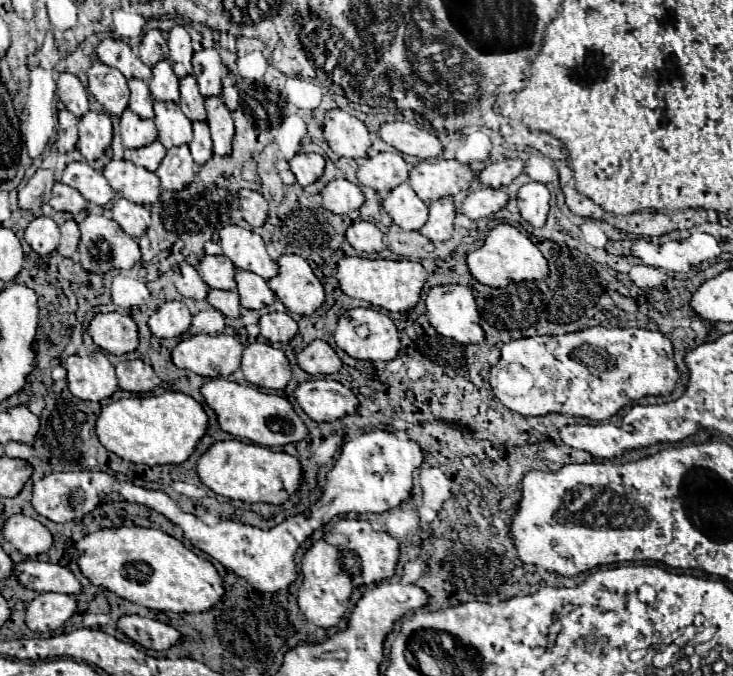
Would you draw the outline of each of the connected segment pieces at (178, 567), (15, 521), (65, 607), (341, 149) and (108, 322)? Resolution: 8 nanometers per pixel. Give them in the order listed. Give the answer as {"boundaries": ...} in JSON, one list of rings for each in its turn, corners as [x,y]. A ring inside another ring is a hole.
{"boundaries":[[[[118,527],[118,529],[100,529],[84,535],[80,541],[72,545],[72,559],[78,563],[82,575],[96,587],[104,587],[116,593],[122,599],[138,603],[148,609],[158,611],[174,611],[174,613],[190,613],[190,611],[206,611],[210,609],[222,595],[222,579],[214,565],[206,559],[200,559],[194,551],[184,547],[174,537],[146,527]]],[[[26,515],[8,517],[2,535],[28,559],[36,559],[38,555],[46,553],[52,545],[50,531],[40,521]]],[[[40,593],[26,607],[26,627],[36,633],[56,631],[76,611],[76,599],[62,593]]],[[[330,109],[326,113],[324,139],[334,153],[350,159],[366,157],[366,151],[372,145],[366,125],[342,109]]],[[[96,313],[88,325],[88,335],[108,353],[122,355],[138,347],[136,323],[122,313]]]]}

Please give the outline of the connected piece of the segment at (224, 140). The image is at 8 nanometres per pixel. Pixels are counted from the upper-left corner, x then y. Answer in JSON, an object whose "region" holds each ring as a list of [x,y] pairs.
{"region":[[[208,97],[206,99],[206,111],[208,111],[208,127],[212,131],[212,141],[214,141],[214,153],[216,155],[228,155],[230,153],[230,143],[234,135],[234,125],[230,111],[226,109],[224,101],[218,97]]]}

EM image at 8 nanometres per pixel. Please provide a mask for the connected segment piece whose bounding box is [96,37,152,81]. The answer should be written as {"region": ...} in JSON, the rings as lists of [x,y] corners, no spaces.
{"region":[[[108,37],[104,39],[98,49],[98,59],[108,65],[108,67],[116,67],[126,79],[142,79],[142,81],[148,81],[150,75],[152,75],[152,69],[148,65],[144,65],[140,61],[140,57],[130,49],[130,45],[122,39],[114,39],[114,37]]]}

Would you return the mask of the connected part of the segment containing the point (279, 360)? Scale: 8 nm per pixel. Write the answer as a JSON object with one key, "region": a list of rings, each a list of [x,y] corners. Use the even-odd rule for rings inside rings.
{"region":[[[266,343],[246,345],[240,369],[248,383],[274,391],[282,391],[292,377],[284,351]]]}

